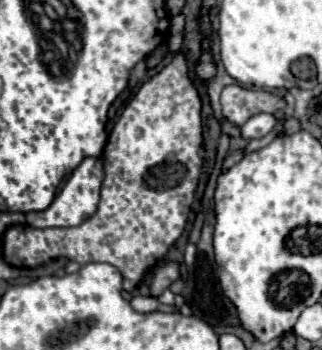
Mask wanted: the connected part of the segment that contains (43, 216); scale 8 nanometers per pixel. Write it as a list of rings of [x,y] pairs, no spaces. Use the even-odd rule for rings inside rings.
[[[94,156],[94,158],[82,160],[82,164],[66,180],[64,188],[54,198],[54,202],[50,204],[50,208],[46,208],[42,212],[28,212],[26,214],[28,224],[34,226],[34,228],[58,228],[58,226],[66,228],[66,226],[78,226],[78,224],[82,224],[98,208],[102,180],[104,180],[104,158],[102,156]]]

